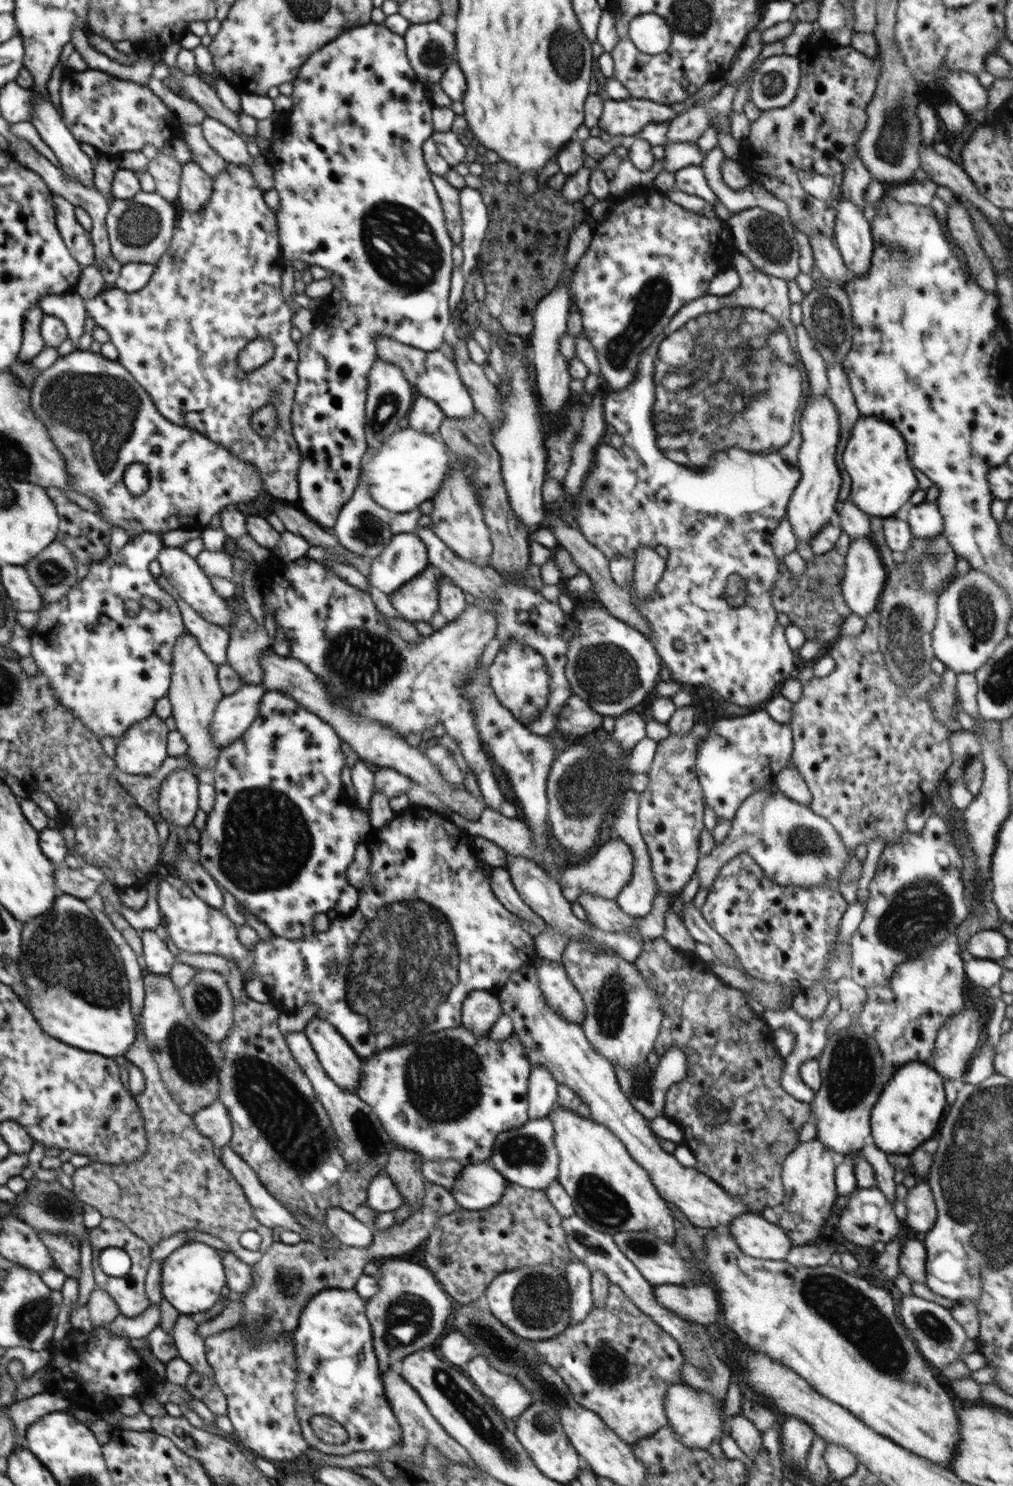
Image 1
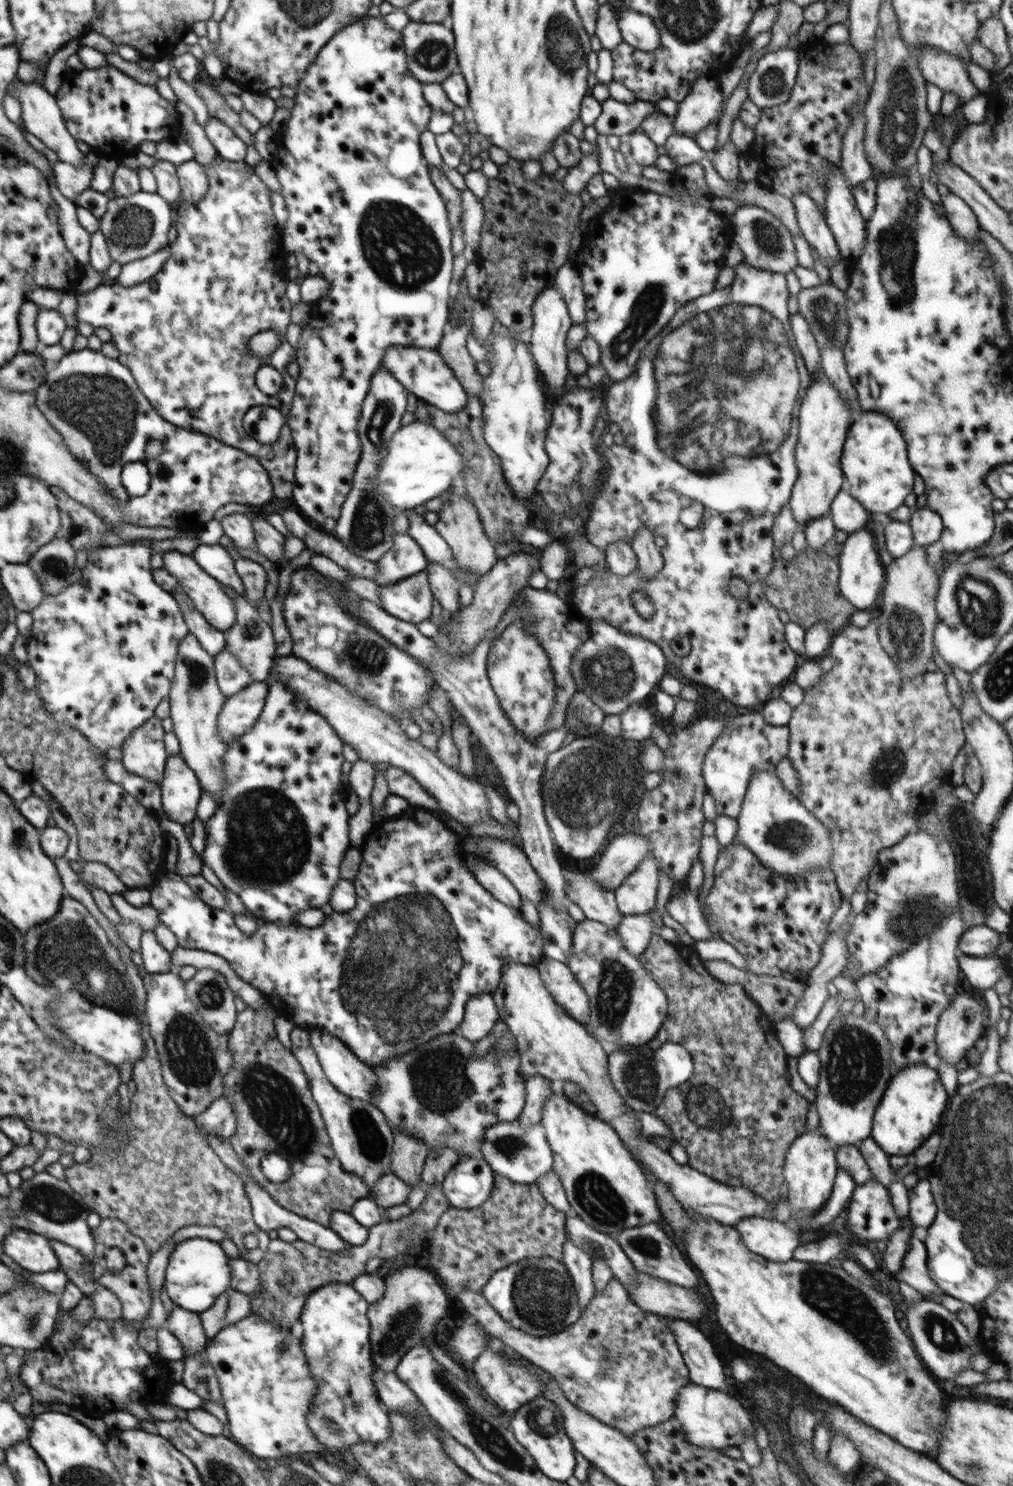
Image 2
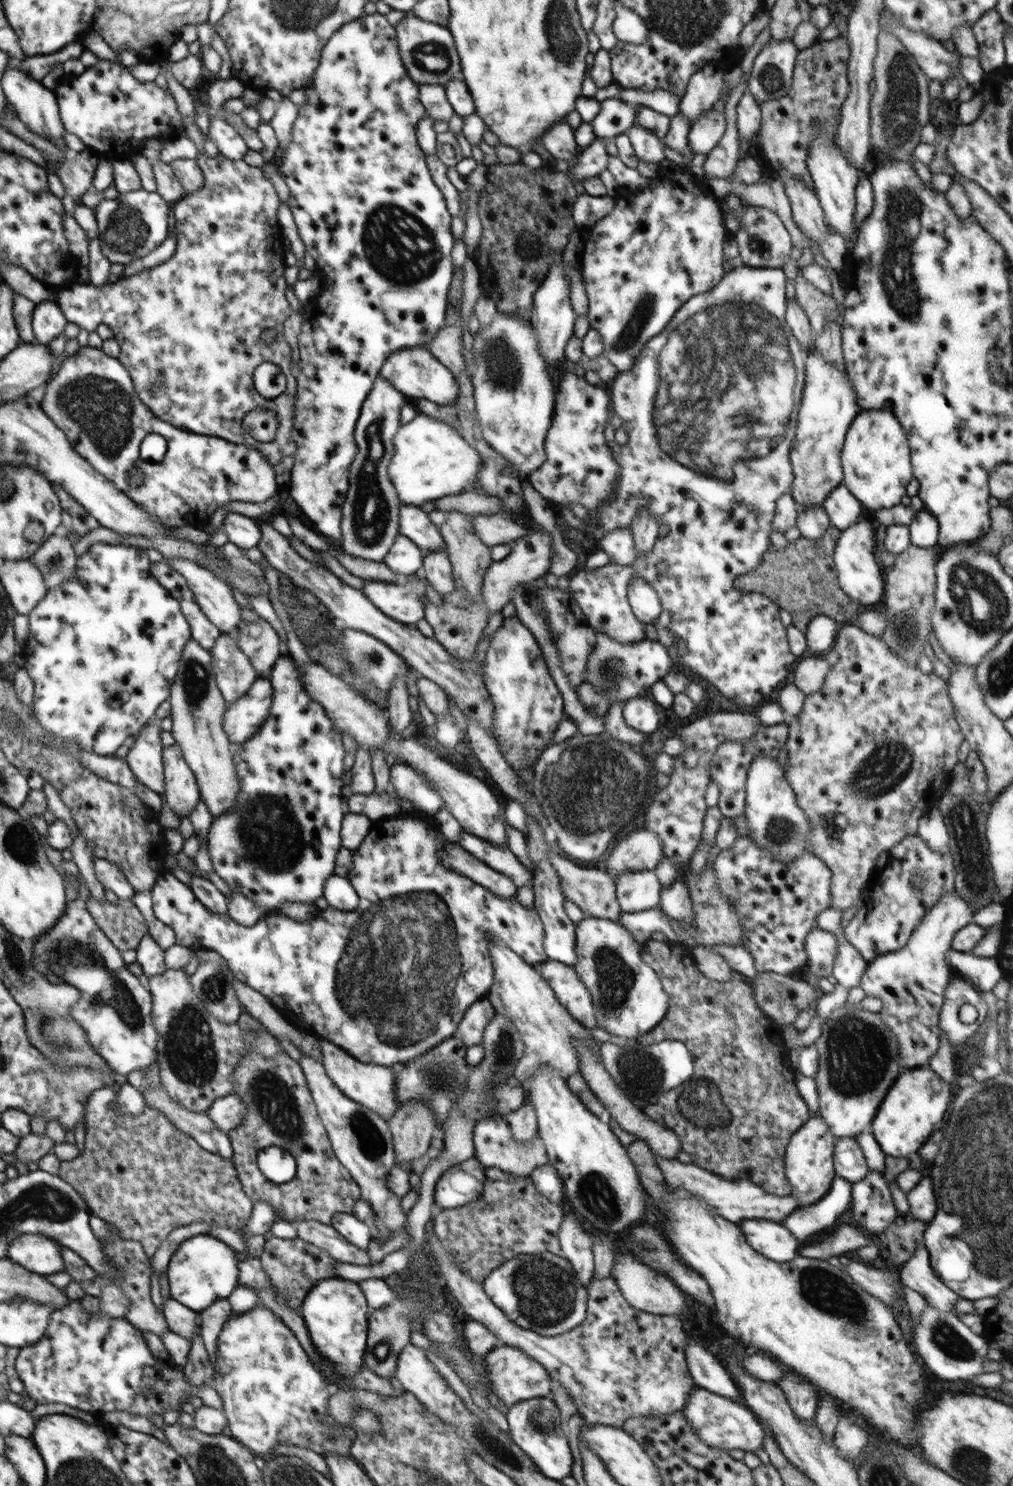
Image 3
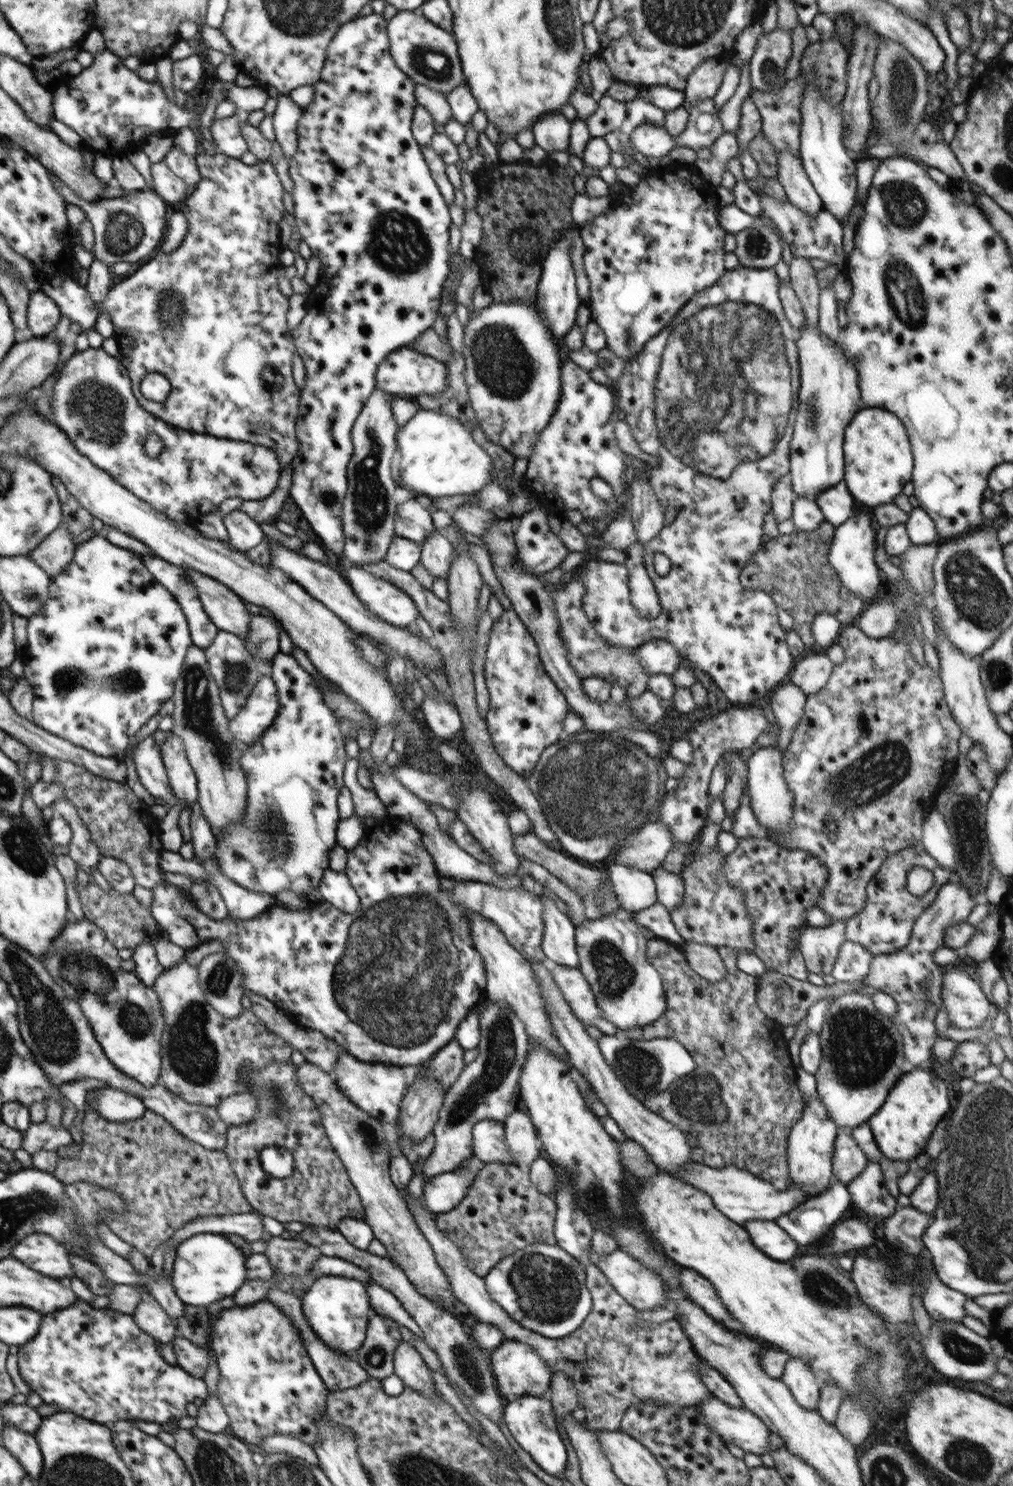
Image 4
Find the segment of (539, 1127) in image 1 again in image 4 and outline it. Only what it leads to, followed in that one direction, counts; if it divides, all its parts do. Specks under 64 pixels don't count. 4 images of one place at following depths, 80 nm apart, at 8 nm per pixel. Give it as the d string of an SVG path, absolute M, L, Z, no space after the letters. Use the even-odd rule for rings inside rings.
M480 1120L473 1126L473 1152L479 1165L489 1162L511 1163L511 1150L505 1139L505 1125L502 1121Z

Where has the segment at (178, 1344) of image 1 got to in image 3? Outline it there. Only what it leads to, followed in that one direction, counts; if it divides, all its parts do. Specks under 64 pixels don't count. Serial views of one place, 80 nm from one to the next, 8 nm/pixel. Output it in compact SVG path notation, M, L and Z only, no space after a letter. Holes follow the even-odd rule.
M171 1295L169 1299L163 1299L163 1314L169 1330L183 1336L186 1340L192 1342L193 1338L199 1334L199 1327L196 1324L198 1313L180 1304Z

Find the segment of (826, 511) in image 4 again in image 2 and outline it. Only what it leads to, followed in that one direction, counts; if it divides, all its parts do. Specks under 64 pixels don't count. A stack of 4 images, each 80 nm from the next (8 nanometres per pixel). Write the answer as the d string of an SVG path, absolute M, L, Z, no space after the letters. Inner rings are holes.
M847 487L834 497L829 514L837 530L848 534L865 528L868 522L868 511L848 492Z

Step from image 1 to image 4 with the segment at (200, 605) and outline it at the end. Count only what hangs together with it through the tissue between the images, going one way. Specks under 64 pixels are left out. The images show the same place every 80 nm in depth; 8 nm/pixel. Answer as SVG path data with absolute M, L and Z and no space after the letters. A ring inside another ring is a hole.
M184 568L184 571L192 577L204 612L209 616L210 621L219 630L232 633L242 642L246 642L250 634L252 615L248 612L244 600L224 584L192 568Z

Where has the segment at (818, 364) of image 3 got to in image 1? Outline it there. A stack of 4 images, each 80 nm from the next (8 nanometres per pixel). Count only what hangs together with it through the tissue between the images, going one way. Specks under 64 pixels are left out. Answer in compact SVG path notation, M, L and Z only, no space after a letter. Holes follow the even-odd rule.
M827 394L811 395L803 415L798 420L802 442L798 453L800 480L793 490L787 506L787 519L799 542L811 544L811 540L829 521L834 520L842 482L841 472L836 466L836 451L840 442L839 416Z

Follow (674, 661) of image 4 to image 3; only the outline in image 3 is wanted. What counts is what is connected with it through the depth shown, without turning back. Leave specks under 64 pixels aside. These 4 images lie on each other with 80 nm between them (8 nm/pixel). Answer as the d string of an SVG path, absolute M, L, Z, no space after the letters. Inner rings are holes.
M597 632L596 646L588 653L587 667L583 682L591 684L596 693L608 697L610 706L616 701L622 704L632 698L642 697L657 680L672 672L675 668L672 657L668 654L664 645L652 641L642 640L632 644L620 644L608 634Z

